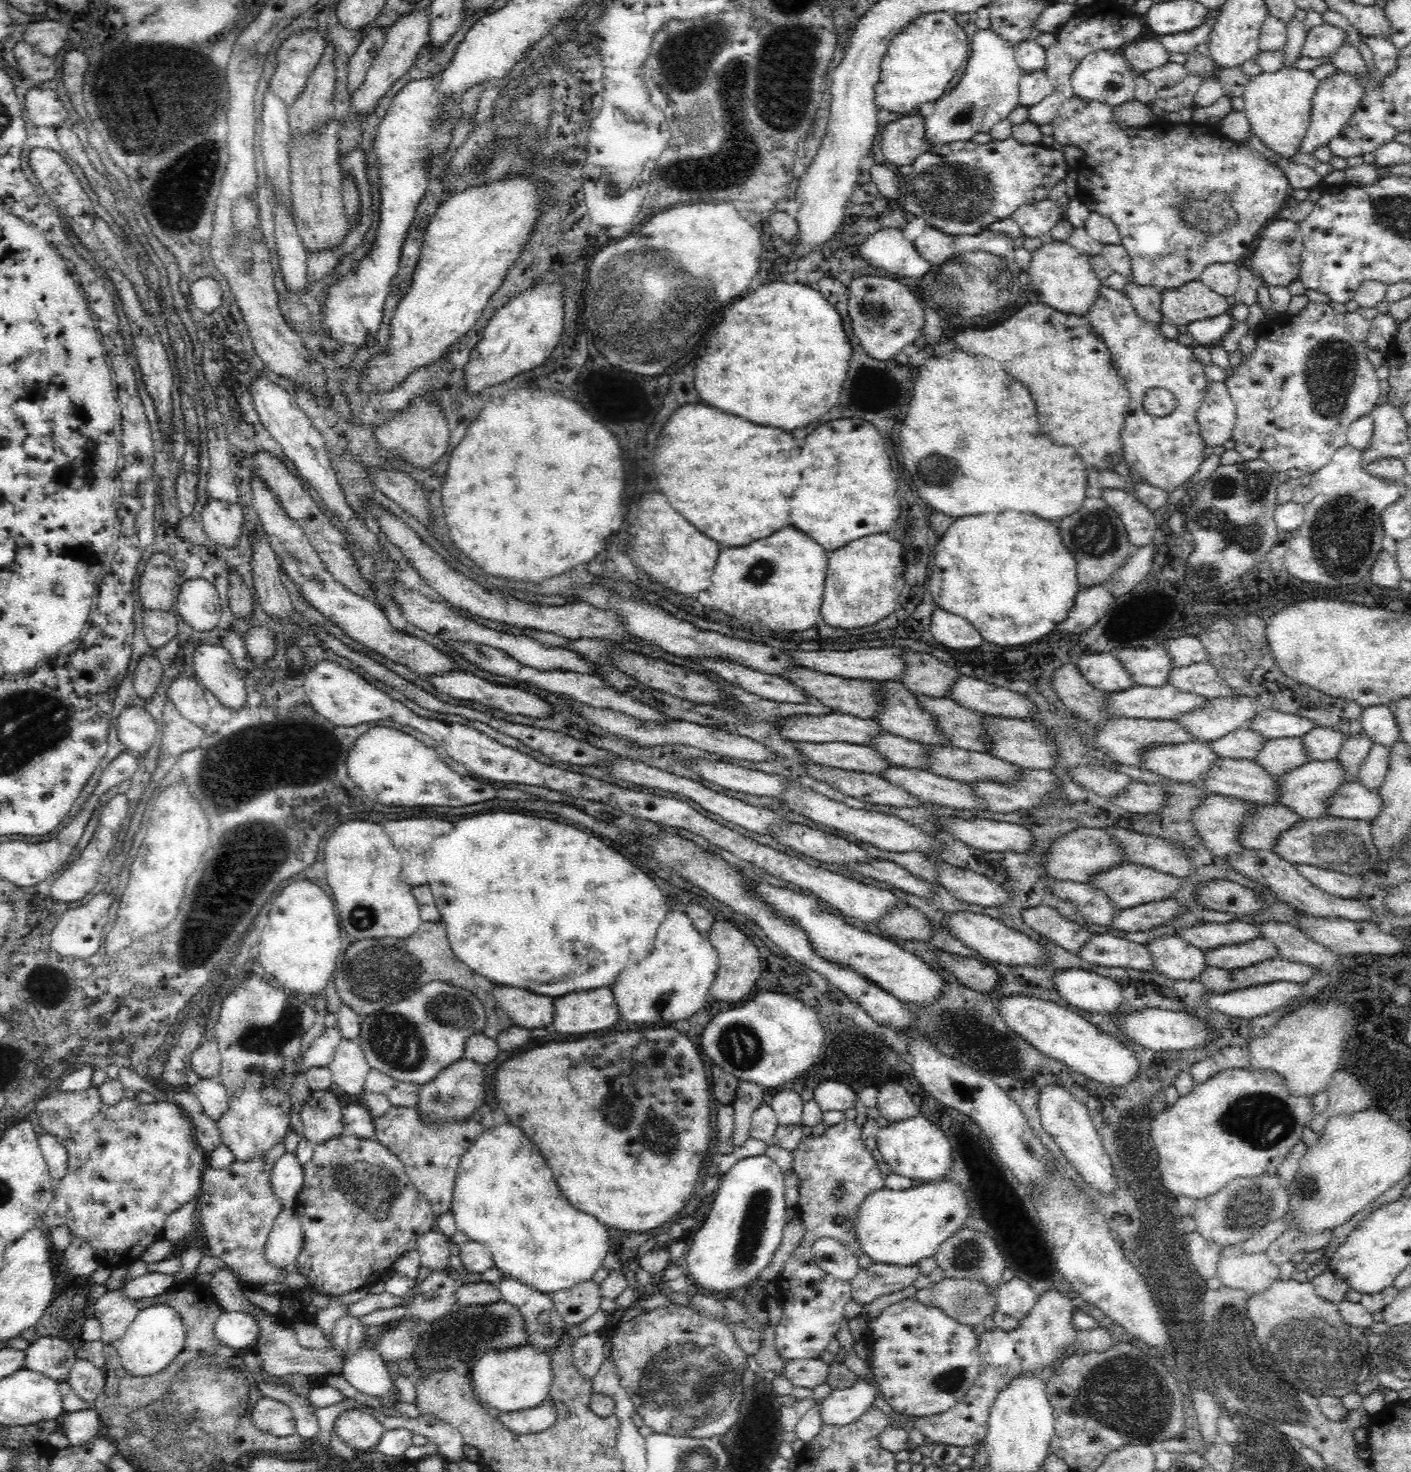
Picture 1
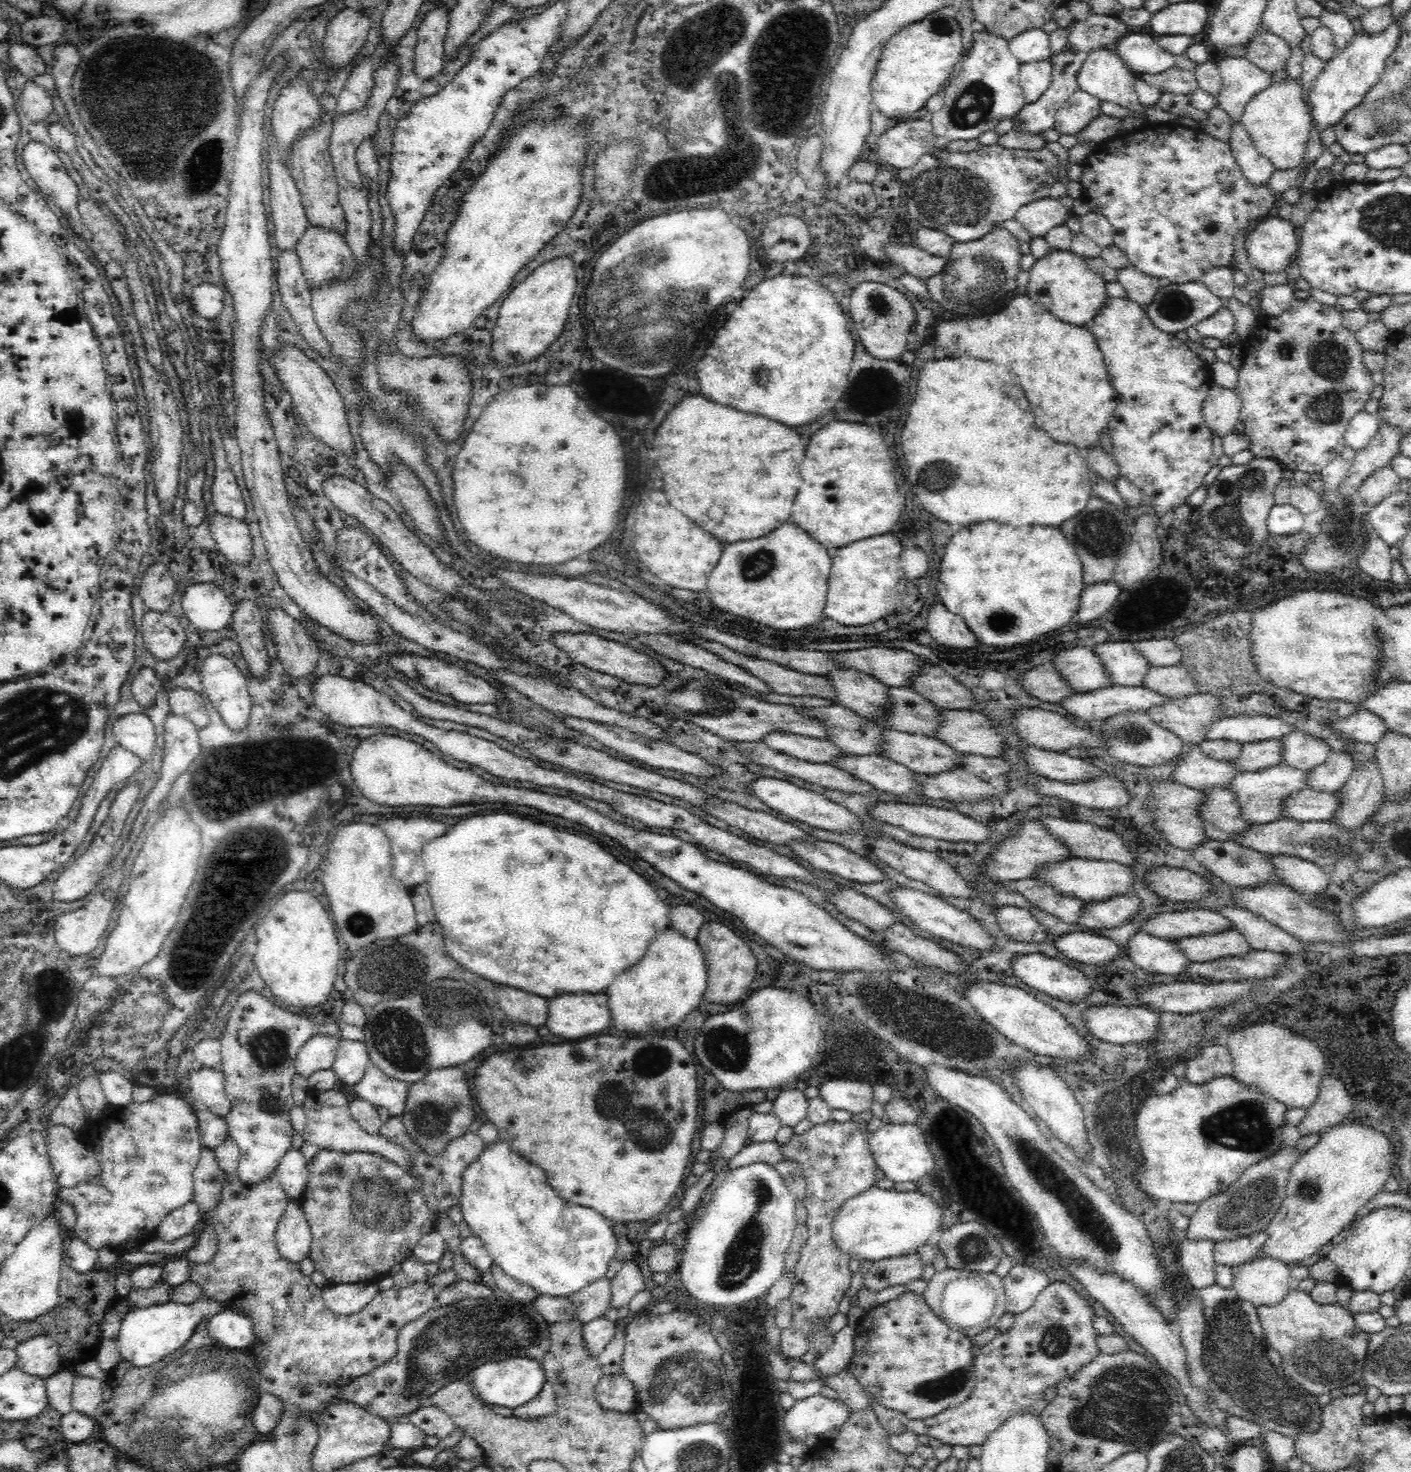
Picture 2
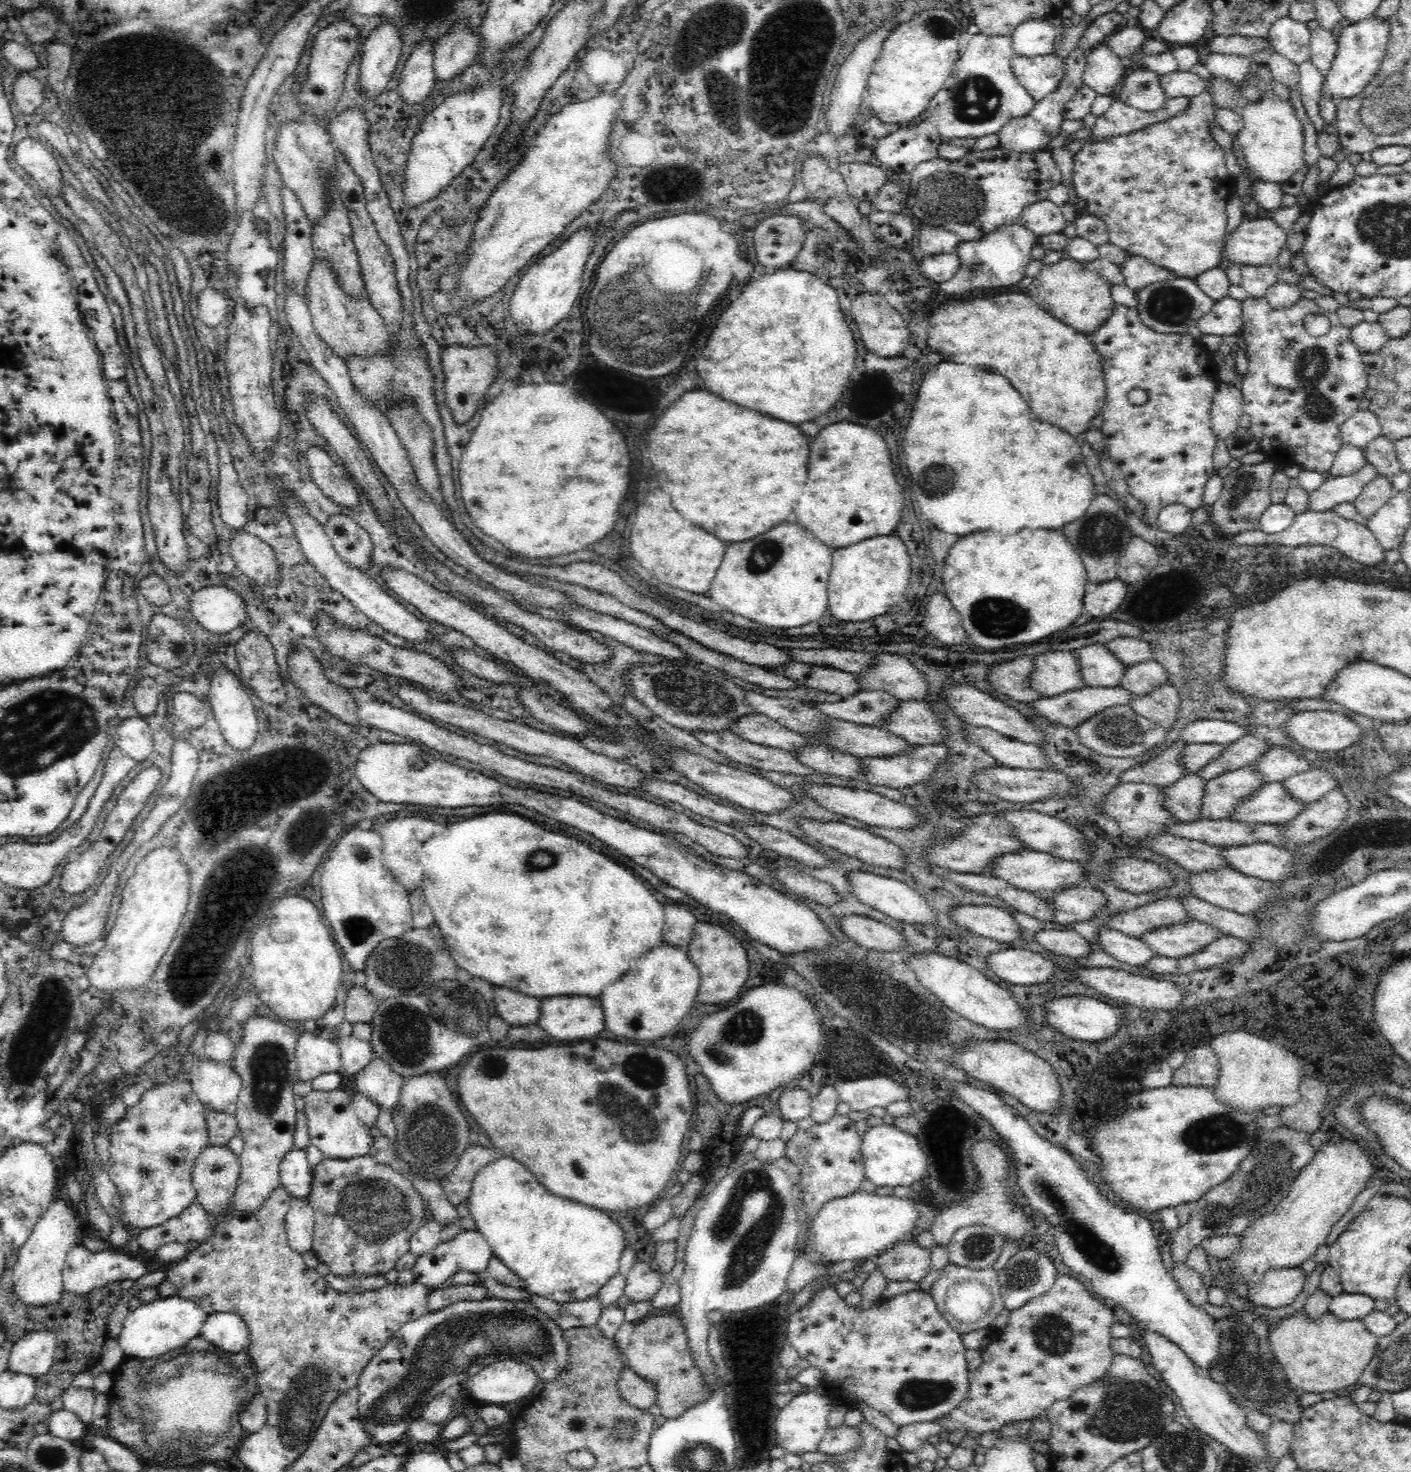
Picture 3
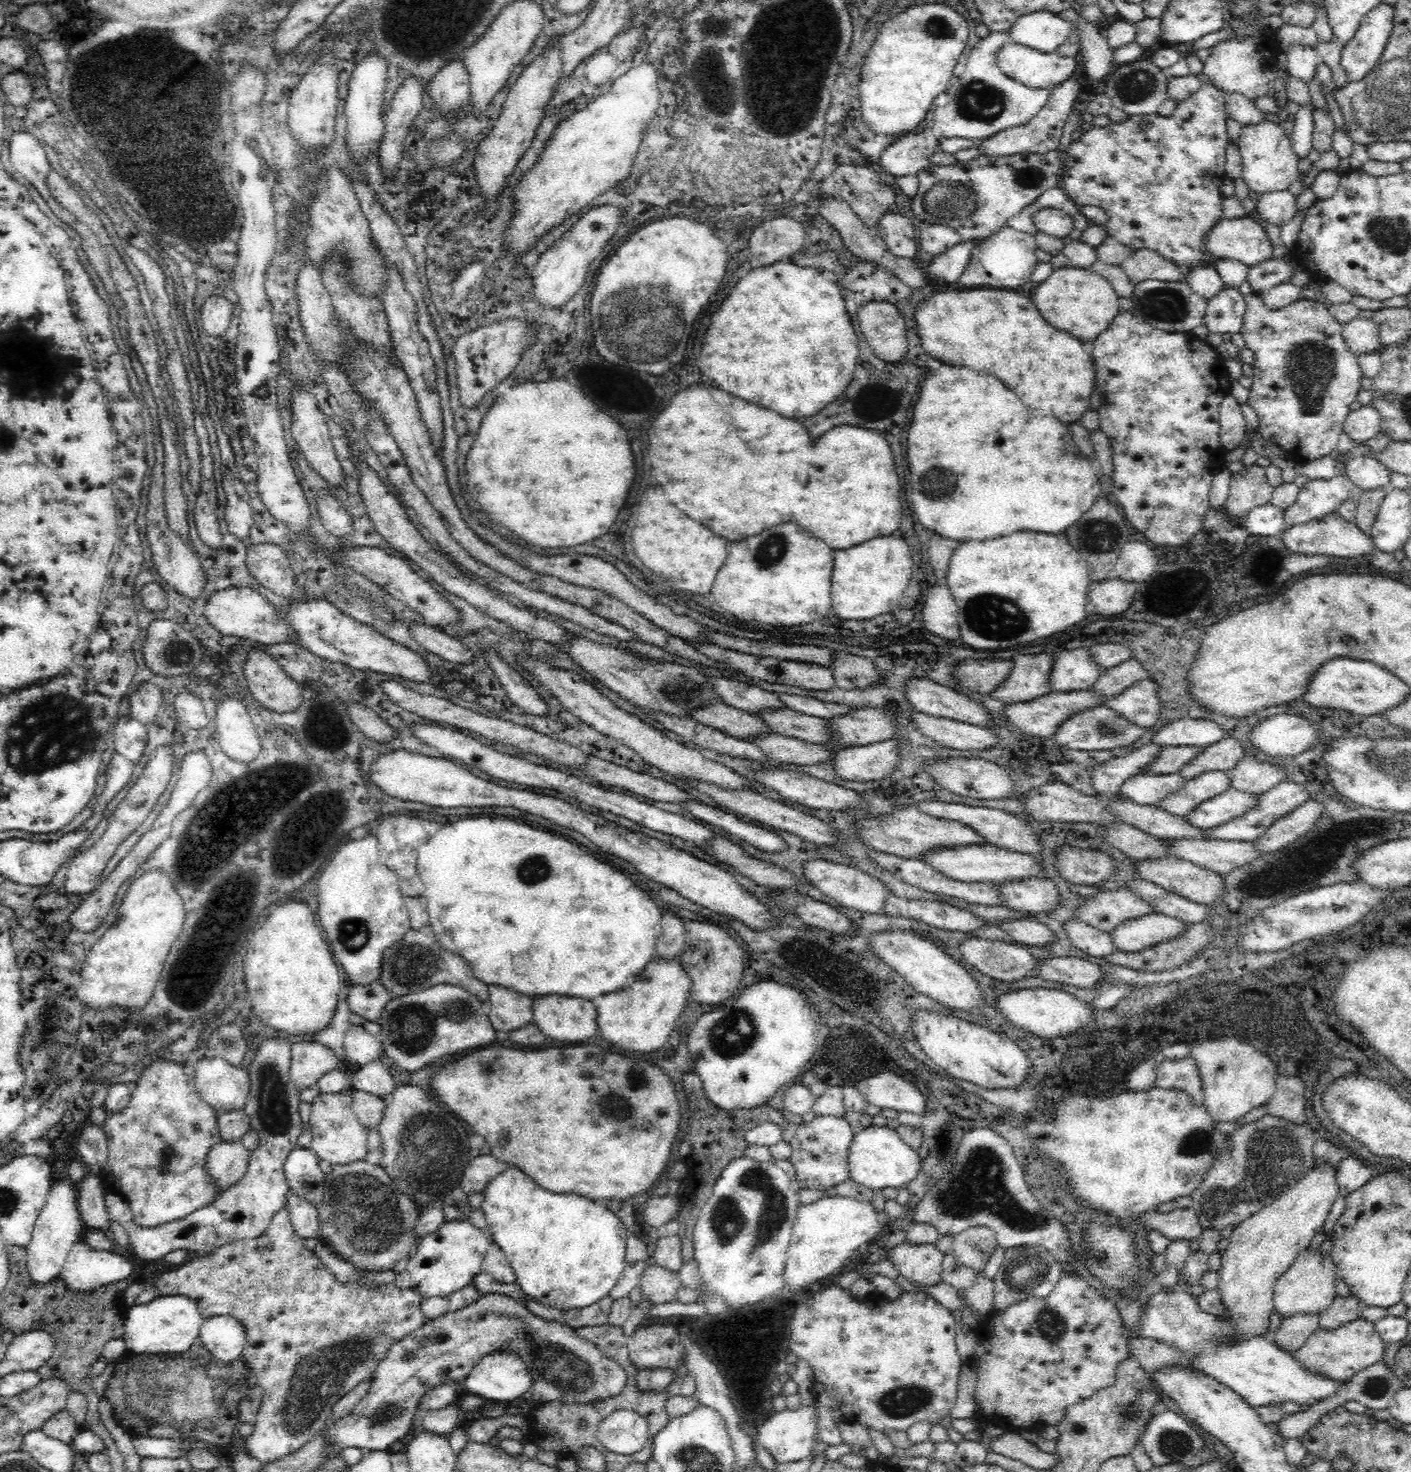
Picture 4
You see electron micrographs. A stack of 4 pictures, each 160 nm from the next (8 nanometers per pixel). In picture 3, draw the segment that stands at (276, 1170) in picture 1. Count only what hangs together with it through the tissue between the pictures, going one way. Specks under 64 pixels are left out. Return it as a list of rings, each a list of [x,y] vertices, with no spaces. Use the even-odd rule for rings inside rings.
[[[305,1149],[289,1150],[280,1163],[279,1173],[281,1186],[293,1197],[308,1199],[312,1190],[313,1167]]]

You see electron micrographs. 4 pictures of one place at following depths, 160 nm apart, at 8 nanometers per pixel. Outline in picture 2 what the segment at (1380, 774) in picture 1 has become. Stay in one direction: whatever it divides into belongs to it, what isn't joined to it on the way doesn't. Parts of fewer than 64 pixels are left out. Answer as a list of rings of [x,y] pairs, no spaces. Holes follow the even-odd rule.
[[[1374,758],[1352,772],[1334,794],[1339,798],[1339,806],[1326,822],[1337,824],[1349,833],[1360,828],[1383,802],[1383,778],[1377,760]]]

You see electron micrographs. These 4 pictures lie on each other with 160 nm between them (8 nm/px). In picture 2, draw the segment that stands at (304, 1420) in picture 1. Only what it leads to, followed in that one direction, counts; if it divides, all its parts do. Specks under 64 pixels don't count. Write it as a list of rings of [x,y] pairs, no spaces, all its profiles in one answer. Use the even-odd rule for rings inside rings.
[[[489,1297],[486,1299],[465,1299],[452,1305],[436,1307],[417,1320],[400,1328],[397,1335],[397,1354],[374,1370],[353,1380],[337,1396],[339,1400],[358,1404],[365,1413],[376,1416],[387,1423],[404,1421],[420,1407],[428,1403],[430,1395],[449,1382],[468,1380],[477,1366],[485,1362],[500,1362],[512,1357],[526,1357],[541,1362],[548,1356],[550,1346],[550,1324],[528,1303],[521,1303],[511,1297]]]

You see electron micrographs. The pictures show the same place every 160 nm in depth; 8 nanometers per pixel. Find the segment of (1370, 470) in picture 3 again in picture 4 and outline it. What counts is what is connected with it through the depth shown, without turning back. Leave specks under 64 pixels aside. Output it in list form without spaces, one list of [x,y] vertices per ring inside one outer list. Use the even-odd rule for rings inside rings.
[[[1336,475],[1331,479],[1309,480],[1300,487],[1296,502],[1283,510],[1284,528],[1287,531],[1298,523],[1307,523],[1320,518],[1347,498],[1360,496],[1358,487],[1346,476]]]

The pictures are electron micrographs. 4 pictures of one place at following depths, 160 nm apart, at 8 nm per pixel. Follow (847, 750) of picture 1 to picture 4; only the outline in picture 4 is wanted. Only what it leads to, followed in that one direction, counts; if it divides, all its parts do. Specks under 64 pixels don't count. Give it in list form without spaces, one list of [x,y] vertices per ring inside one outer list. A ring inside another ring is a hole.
[[[722,701],[708,702],[706,706],[694,708],[687,716],[742,740],[750,740],[770,732],[770,727],[758,715],[728,706]]]

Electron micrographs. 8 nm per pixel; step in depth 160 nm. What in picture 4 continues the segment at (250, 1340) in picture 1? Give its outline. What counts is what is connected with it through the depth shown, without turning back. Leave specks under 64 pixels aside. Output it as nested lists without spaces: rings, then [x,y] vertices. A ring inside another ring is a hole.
[[[228,1315],[206,1319],[200,1329],[199,1340],[222,1365],[241,1359],[247,1346],[244,1327],[236,1318]]]

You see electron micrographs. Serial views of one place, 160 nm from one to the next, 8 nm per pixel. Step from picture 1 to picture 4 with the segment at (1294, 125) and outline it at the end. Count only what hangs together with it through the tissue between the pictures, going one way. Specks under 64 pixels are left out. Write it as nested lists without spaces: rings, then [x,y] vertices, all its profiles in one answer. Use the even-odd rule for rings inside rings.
[[[1264,122],[1250,124],[1242,127],[1238,151],[1242,157],[1242,174],[1240,188],[1242,192],[1252,190],[1258,197],[1270,191],[1283,191],[1288,189],[1292,182],[1301,173],[1298,170],[1298,155],[1291,149],[1289,134],[1286,134],[1278,124]]]

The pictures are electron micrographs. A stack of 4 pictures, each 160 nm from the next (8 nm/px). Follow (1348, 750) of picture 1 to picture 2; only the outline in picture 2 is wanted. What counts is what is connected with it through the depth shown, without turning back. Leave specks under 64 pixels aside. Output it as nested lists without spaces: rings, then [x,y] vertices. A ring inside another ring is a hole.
[[[1344,751],[1331,752],[1326,762],[1307,771],[1306,788],[1327,794],[1336,793],[1354,771],[1354,761],[1350,755]]]

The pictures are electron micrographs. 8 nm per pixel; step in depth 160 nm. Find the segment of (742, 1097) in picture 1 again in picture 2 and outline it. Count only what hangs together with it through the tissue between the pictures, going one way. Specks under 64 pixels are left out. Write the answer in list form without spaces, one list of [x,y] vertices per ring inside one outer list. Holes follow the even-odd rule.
[[[748,1106],[748,1108],[742,1108],[742,1110],[734,1112],[726,1120],[722,1142],[716,1146],[716,1150],[710,1151],[710,1158],[706,1162],[707,1174],[714,1169],[719,1160],[730,1160],[742,1150],[742,1147],[744,1147],[744,1139],[747,1137],[751,1114],[752,1106]]]

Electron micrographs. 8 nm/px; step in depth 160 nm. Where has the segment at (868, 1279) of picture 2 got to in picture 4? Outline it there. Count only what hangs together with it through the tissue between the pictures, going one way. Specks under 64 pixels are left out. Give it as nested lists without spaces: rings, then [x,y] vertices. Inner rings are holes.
[[[902,1243],[895,1246],[888,1254],[900,1276],[922,1287],[942,1284],[942,1263],[944,1253],[935,1247],[935,1243],[912,1245]]]

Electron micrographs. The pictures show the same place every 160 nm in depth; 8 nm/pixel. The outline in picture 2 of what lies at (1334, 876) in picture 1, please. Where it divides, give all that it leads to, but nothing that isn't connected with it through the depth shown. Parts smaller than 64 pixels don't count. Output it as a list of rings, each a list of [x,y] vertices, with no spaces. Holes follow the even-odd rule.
[[[1264,854],[1275,869],[1275,878],[1302,895],[1316,896],[1329,886],[1327,870],[1312,862],[1286,854]]]

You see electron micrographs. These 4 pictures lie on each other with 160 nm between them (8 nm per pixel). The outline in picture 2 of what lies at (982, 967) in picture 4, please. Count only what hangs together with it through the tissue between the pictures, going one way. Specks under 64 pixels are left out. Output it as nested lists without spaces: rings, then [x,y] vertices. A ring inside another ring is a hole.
[[[1042,953],[1013,957],[1011,969],[1017,980],[1064,1002],[1080,1000],[1090,992],[1090,981],[1082,972]]]

